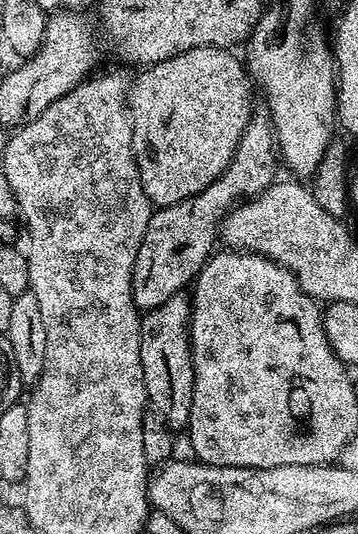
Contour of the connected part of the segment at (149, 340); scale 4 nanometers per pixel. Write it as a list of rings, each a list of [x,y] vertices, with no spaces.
[[[180,293],[169,297],[165,305],[157,305],[146,312],[139,321],[141,337],[141,373],[145,373],[145,389],[150,410],[158,415],[172,432],[182,432],[189,421],[189,413],[193,405],[193,357],[191,356],[191,300]]]

